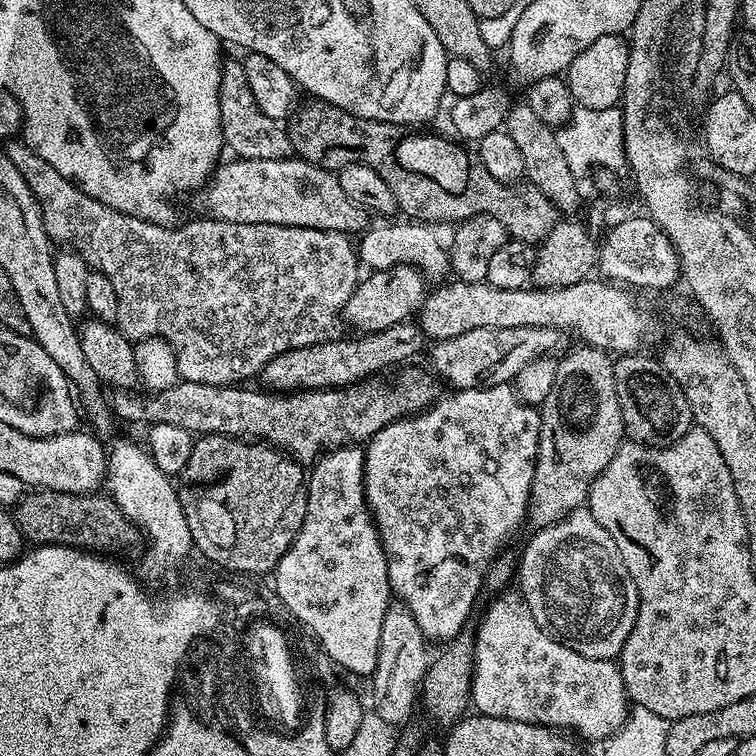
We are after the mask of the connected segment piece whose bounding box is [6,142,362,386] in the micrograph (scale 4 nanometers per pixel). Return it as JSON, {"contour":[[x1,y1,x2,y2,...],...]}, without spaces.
{"contour":[[23,142,11,144,9,143,6,148,8,157,10,162,14,162,18,174,22,174,26,186,30,186,30,190,36,195,40,211,44,214,44,229,48,239,57,245,67,246,87,262,91,271,106,274,106,278,110,278,110,282,114,282,114,290,118,294,118,318,115,323,120,331,133,342,152,337,160,337,165,340,177,356,177,374,180,380,236,386,241,382,251,381,248,379,255,372,256,375,263,373,266,362,270,362,278,354,321,344,327,340,337,339,341,335,340,324,342,325,344,307,350,296,354,294,356,285,362,279,362,265,358,259,357,249,354,247,353,241,352,244,348,241,351,239,345,233,278,224,235,224,211,218,192,220,189,224,182,225,181,228,155,224,149,220,114,210,94,198,90,198,71,180,62,178,62,174,58,174,58,170,54,170,54,166,50,166,50,162,46,162,46,158,39,156,36,149,28,147]]}

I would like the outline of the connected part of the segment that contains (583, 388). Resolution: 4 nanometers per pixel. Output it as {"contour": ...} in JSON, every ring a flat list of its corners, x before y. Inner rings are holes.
{"contour":[[579,346,565,360,558,363,558,374,550,394,546,394,544,403,539,405,540,441,534,466,532,493,528,499,527,519,532,520,533,529,544,528,548,524,557,524,569,516,575,508,581,507,588,499,590,486,610,466,610,458,620,449,625,439,624,419,618,406,618,390,614,382,614,360,601,348]]}

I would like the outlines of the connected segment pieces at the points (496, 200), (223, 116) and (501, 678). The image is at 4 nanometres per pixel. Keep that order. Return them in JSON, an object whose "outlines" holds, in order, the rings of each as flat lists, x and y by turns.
{"outlines":[[[478,158,470,159,470,174,466,182,466,194,464,205,467,206,471,216,490,216,498,218,502,226,506,226,509,237,521,240,527,244,536,246,554,230,558,219,558,210,550,198,542,190,538,190,533,184,521,182,518,184,503,184,498,178,492,177,490,170,482,166]],[[225,59,222,64,222,79,220,81,220,129,224,135,223,143,233,148,235,155,241,160,286,160,293,155,292,143,288,137,285,125,274,118,266,118,262,110,254,102,254,94,246,82,246,70,239,59]],[[508,590,497,595,500,597,485,610,480,629,475,629,471,707,482,716,510,718,567,730,577,737,585,736,588,742,601,740,617,732,628,719,630,711,628,691,619,667,610,660,586,658,578,654,578,650,557,640,534,618,523,595,513,592]]]}

